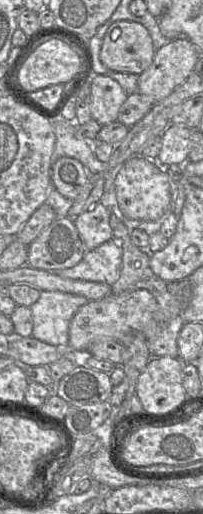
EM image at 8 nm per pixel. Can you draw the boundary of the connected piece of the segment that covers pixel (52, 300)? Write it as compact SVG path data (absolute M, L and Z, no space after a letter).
M41 291L38 301L29 307L33 323L31 337L51 345L67 346L70 322L78 309L88 301L84 296L76 294L60 291Z

